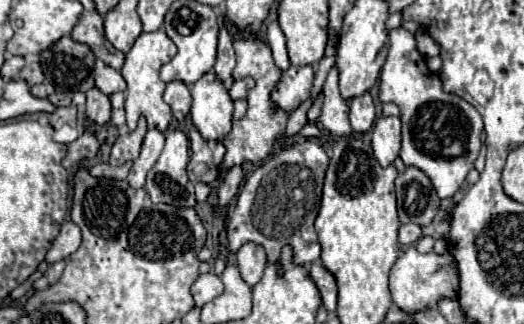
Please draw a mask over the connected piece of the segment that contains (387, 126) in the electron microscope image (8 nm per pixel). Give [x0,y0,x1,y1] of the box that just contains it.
[371,117,401,167]

